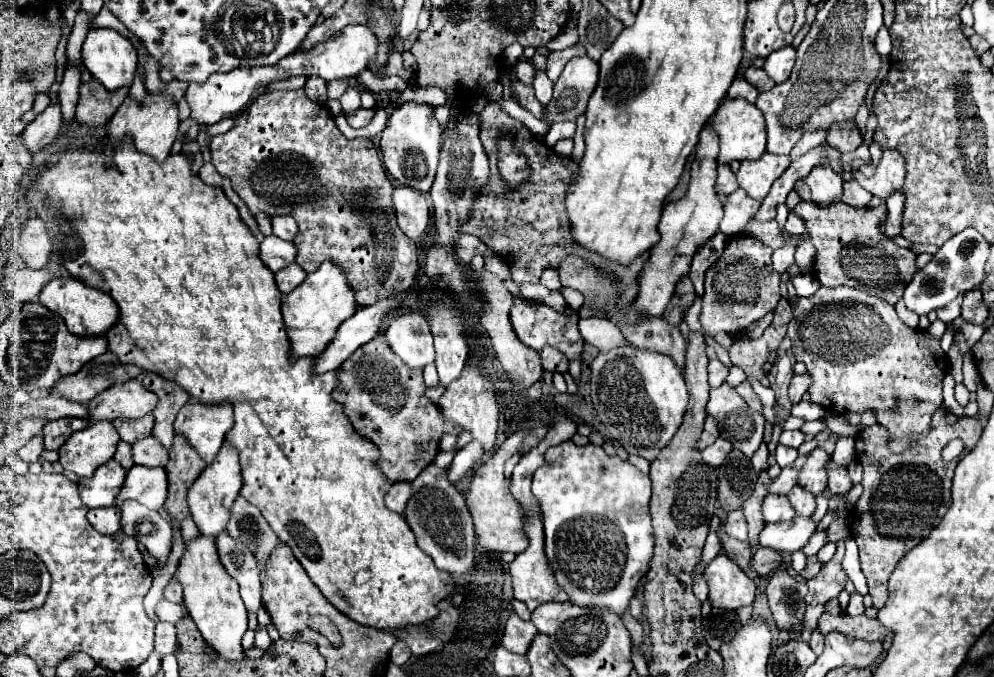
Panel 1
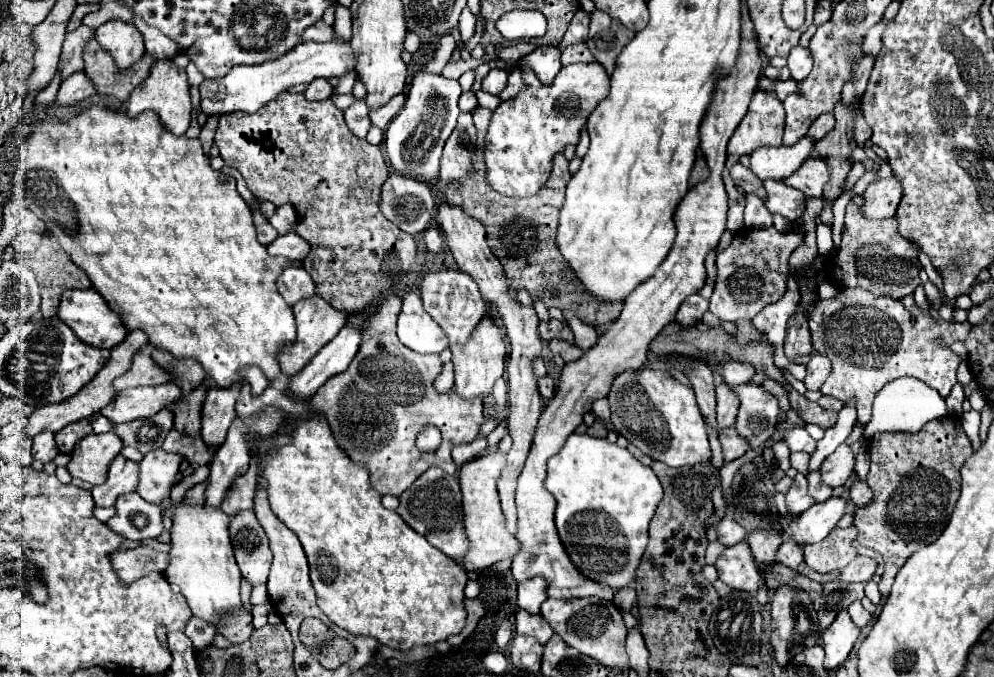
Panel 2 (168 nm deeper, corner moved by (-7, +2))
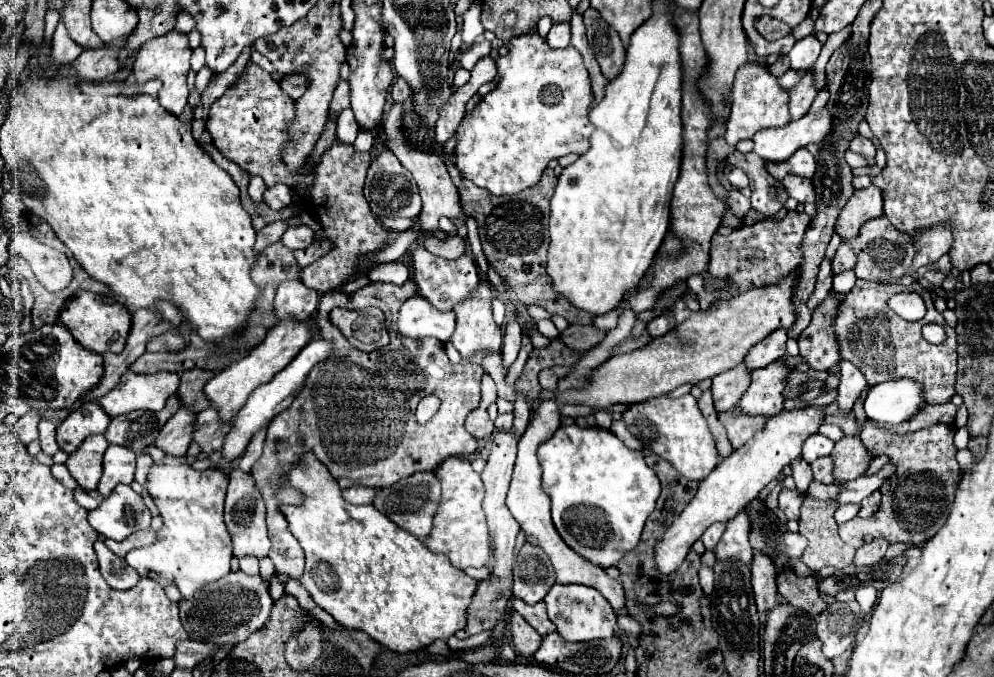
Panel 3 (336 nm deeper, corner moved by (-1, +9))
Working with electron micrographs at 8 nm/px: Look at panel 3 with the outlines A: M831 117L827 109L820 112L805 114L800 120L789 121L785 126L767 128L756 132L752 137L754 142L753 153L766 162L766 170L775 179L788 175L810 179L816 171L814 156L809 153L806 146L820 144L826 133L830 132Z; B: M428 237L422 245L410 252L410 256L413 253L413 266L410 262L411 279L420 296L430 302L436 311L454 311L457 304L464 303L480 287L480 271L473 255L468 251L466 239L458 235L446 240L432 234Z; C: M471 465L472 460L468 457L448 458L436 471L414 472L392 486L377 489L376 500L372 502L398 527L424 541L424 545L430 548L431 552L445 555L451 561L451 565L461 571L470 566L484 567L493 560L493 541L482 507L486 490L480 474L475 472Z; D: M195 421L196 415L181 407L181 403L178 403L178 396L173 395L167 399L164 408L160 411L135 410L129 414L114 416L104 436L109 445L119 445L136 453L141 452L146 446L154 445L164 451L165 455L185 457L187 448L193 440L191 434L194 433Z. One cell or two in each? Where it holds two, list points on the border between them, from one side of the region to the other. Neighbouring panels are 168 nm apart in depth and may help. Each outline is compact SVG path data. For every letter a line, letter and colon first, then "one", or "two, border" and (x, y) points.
A: two, border (806, 147), (800, 147), (783, 161), (769, 162), (767, 164)
B: two, border (422, 246), (433, 254), (448, 258), (455, 258), (467, 250)
C: two, border (436, 471), (441, 486), (440, 497), (433, 516), (432, 529), (424, 540)
D: two, border (180, 406), (155, 435), (154, 444)

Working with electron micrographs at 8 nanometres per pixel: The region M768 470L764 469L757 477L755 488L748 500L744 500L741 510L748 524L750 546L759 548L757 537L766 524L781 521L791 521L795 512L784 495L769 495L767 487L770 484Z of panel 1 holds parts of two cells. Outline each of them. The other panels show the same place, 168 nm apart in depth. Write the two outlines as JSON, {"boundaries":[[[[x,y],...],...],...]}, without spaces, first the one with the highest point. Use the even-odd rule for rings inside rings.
{"boundaries":[[[[764,469],[757,477],[755,488],[752,490],[750,497],[748,497],[748,500],[744,500],[741,507],[748,524],[748,537],[753,549],[759,548],[757,537],[767,524],[761,513],[761,506],[763,497],[769,495],[767,487],[770,484],[770,479],[768,470]]],[[[784,495],[764,496],[761,513],[767,524],[791,521],[795,516],[794,509],[792,509],[790,502]]]]}

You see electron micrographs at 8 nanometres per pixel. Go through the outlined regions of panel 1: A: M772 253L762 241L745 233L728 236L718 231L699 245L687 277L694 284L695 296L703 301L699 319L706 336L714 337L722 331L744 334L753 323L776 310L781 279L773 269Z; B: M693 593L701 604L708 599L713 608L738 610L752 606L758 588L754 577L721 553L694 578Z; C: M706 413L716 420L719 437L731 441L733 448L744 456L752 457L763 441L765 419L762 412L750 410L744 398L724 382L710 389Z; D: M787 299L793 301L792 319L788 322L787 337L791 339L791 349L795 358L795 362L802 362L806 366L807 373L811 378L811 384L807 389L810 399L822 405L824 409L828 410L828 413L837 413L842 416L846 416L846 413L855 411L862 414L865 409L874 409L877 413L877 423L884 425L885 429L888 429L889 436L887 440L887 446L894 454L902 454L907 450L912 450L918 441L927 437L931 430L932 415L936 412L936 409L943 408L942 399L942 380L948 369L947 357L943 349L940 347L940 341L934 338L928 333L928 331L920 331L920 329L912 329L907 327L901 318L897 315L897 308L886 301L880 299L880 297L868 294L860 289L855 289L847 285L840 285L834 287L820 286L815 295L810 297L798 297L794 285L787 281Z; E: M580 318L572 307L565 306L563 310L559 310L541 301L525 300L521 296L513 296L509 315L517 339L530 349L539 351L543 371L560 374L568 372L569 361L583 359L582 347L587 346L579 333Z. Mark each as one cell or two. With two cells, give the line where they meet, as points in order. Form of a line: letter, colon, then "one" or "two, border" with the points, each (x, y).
A: two, border (731, 236), (720, 256), (704, 273), (702, 296)
B: two, border (701, 572), (701, 576), (707, 586), (708, 598)
C: one
D: one
E: two, border (539, 351), (545, 345), (554, 346), (569, 360)

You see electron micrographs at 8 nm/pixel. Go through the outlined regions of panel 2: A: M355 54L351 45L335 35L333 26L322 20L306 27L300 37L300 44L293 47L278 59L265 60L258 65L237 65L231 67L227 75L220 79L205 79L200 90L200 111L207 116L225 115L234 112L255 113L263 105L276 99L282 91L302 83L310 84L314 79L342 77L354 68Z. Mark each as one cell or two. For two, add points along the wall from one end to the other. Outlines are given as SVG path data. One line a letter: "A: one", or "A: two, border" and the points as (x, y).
A: two, border (335, 38), (324, 42), (303, 41), (300, 43)

